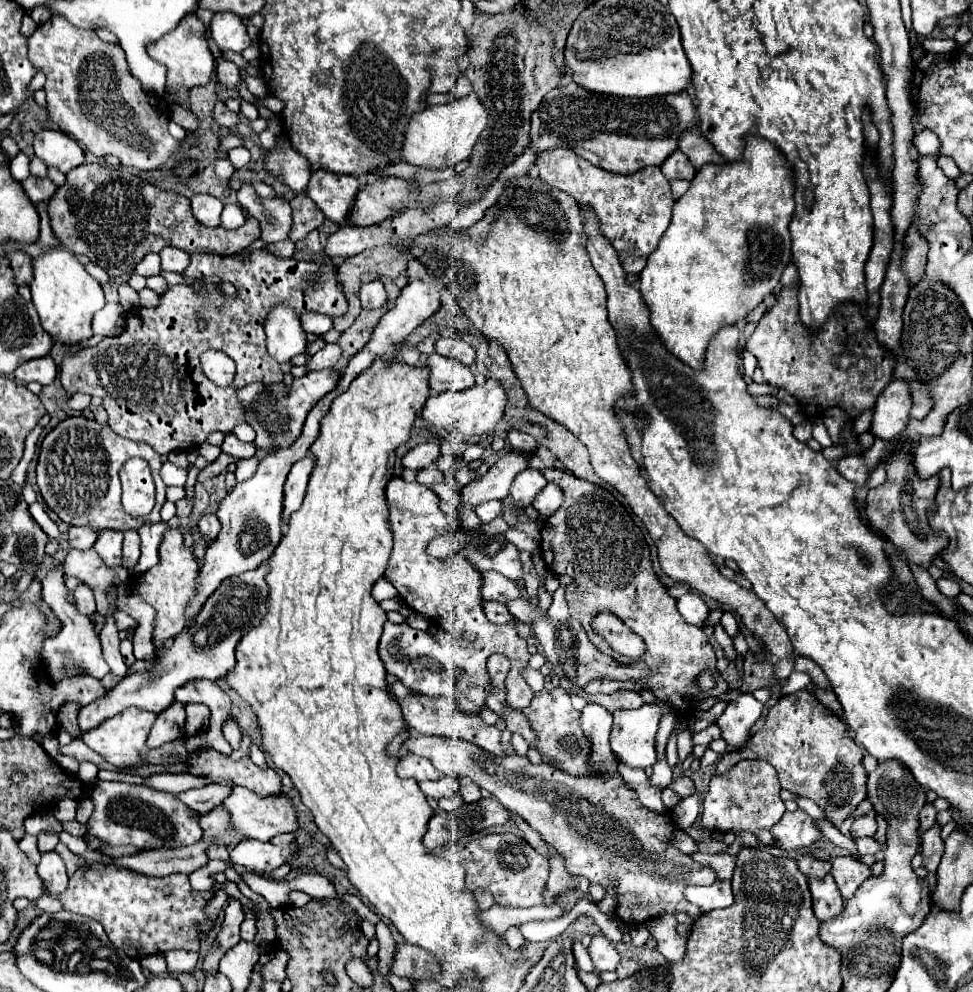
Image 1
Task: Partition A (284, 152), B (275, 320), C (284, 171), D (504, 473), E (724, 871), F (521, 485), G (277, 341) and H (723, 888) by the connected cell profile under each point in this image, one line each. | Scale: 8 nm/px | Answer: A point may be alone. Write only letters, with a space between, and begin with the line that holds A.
A C
B G
D
E
F
H

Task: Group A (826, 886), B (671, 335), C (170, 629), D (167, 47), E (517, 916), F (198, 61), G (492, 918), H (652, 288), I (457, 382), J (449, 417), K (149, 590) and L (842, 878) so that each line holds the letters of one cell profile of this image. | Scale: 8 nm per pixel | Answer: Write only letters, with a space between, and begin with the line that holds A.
A
B H
C K
D F
E G
I
J
L

